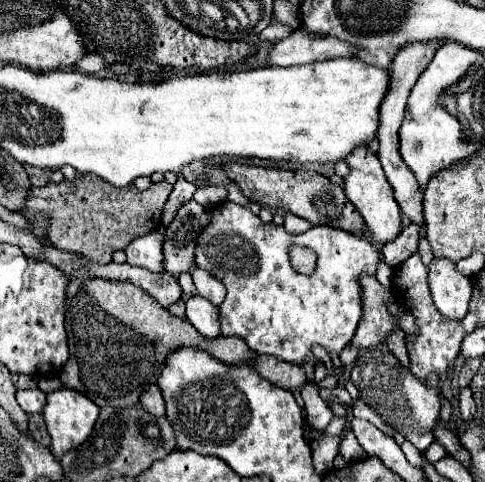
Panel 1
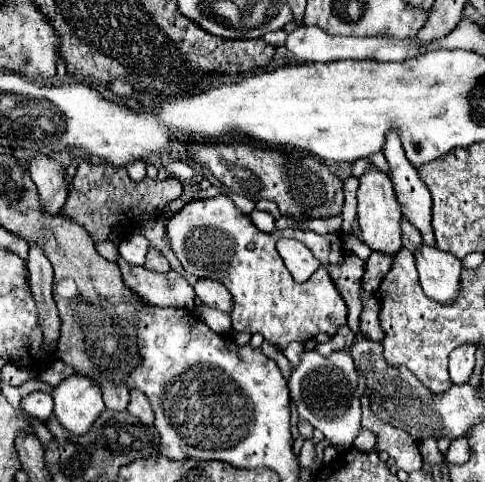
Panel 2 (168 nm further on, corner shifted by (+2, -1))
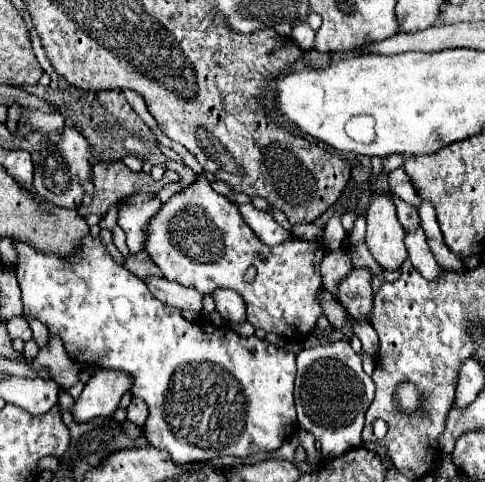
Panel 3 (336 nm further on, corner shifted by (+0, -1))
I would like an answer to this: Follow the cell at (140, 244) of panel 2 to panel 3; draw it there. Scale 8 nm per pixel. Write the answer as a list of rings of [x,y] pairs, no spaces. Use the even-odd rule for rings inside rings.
[[[135,195],[119,205],[119,227],[127,233],[129,255],[135,255],[145,249],[147,227],[155,213],[161,209],[159,197]]]

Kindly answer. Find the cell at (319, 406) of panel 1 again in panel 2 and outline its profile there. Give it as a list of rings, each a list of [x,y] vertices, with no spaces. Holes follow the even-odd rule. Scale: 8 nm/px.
[[[303,351],[299,365],[289,377],[289,395],[299,417],[323,431],[325,439],[337,451],[349,449],[361,431],[361,401],[357,383],[359,375],[347,351],[333,351],[327,357],[319,355],[317,351]]]

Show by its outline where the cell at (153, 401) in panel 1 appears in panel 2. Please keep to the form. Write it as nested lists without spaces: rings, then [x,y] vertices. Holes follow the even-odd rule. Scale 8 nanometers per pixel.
[[[137,389],[131,391],[131,401],[129,401],[127,411],[133,413],[133,417],[137,417],[141,423],[153,425],[153,419],[155,419],[153,417],[153,409],[149,405],[149,399],[141,391],[137,391]]]

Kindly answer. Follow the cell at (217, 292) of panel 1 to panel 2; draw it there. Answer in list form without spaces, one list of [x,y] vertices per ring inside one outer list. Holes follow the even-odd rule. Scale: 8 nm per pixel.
[[[199,279],[193,287],[195,287],[195,293],[203,305],[219,309],[223,313],[231,313],[233,297],[225,289],[225,285],[221,285],[219,281],[211,281],[211,279]]]

